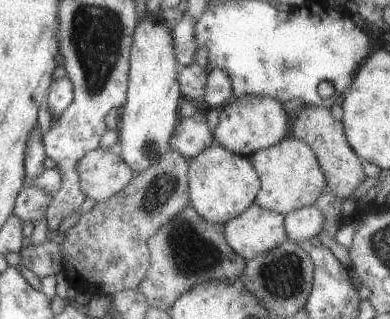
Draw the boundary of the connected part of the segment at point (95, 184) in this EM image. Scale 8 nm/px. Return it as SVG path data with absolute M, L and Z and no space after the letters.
M101 147L82 156L77 166L81 190L95 203L114 197L135 176L132 168L123 163L118 154Z

